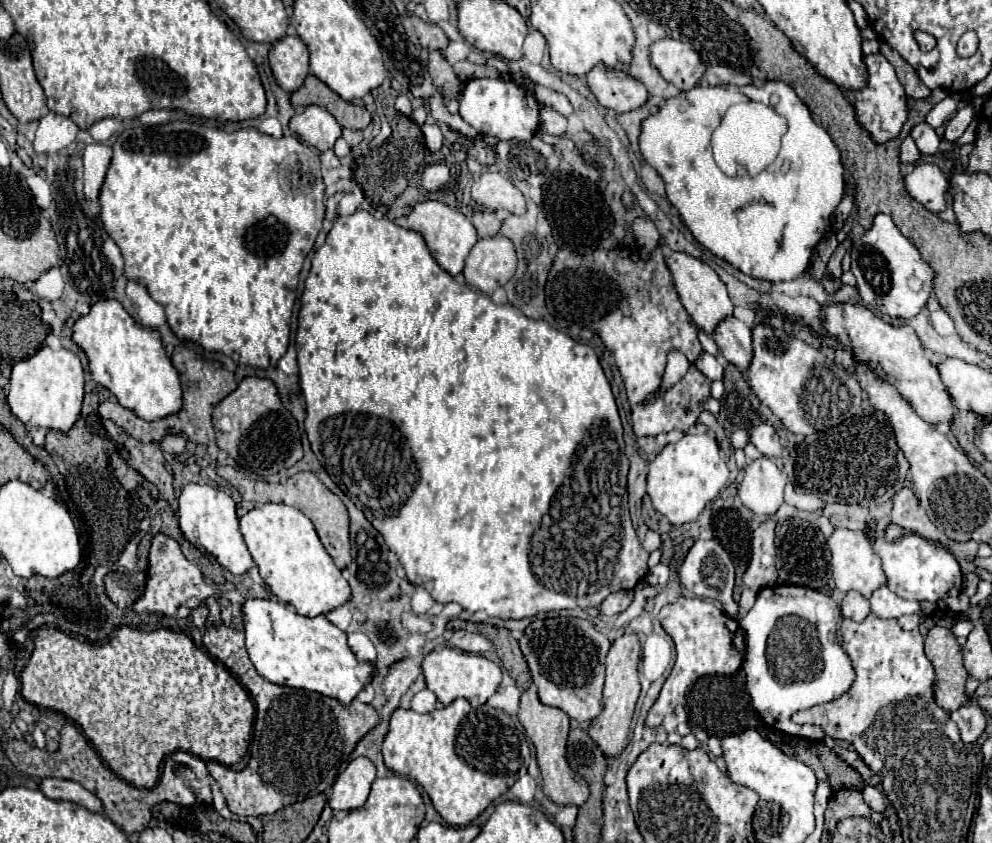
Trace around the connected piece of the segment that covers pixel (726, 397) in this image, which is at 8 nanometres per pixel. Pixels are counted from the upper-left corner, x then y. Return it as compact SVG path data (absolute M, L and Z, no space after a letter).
M725 366L723 374L725 392L721 396L721 410L719 410L719 422L723 428L731 434L735 430L749 430L759 424L759 402L753 396L751 388L747 386L743 374L733 366Z

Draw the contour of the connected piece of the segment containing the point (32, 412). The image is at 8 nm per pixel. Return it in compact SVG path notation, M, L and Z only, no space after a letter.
M43 346L37 354L13 366L9 392L7 392L7 404L11 412L25 426L31 424L35 428L41 426L49 430L67 432L81 414L83 386L85 386L85 374L77 354L73 354L67 348L51 350L49 346Z

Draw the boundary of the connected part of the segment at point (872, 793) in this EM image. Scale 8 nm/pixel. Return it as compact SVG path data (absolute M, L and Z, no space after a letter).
M865 786L863 788L863 800L869 804L869 808L873 808L875 812L883 812L885 804L883 804L883 794L873 788L873 786Z

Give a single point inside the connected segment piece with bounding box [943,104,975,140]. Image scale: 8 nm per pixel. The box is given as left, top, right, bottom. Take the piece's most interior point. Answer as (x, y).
(956, 126)

